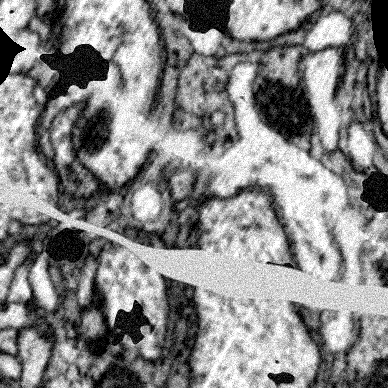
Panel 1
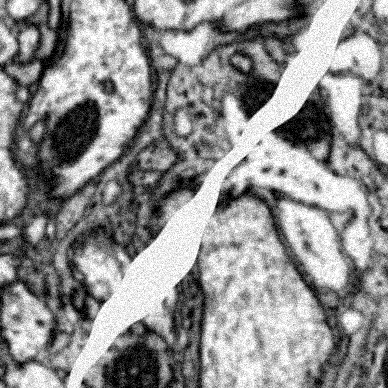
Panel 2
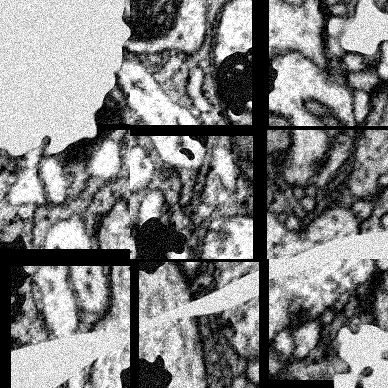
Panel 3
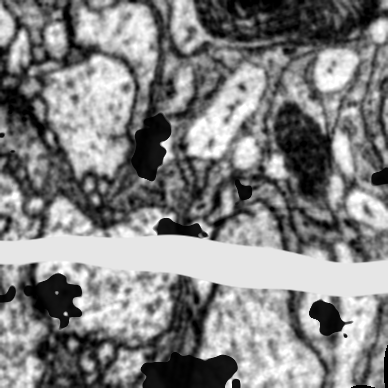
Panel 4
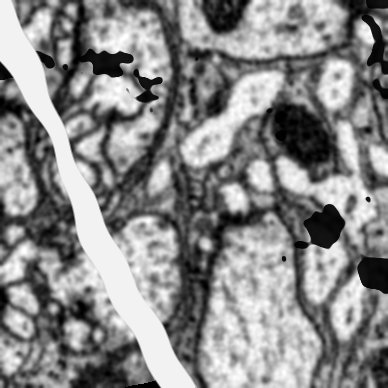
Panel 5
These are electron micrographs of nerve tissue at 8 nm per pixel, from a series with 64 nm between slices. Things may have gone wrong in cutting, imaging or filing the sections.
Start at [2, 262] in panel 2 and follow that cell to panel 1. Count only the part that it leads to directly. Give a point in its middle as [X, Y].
[21, 291]

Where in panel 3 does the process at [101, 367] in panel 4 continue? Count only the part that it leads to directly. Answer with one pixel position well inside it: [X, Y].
[283, 344]

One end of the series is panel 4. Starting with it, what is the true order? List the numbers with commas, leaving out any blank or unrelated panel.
4, 3, 5, 1, 2

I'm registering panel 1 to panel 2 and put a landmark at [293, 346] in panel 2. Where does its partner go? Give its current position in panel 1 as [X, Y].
[287, 356]

